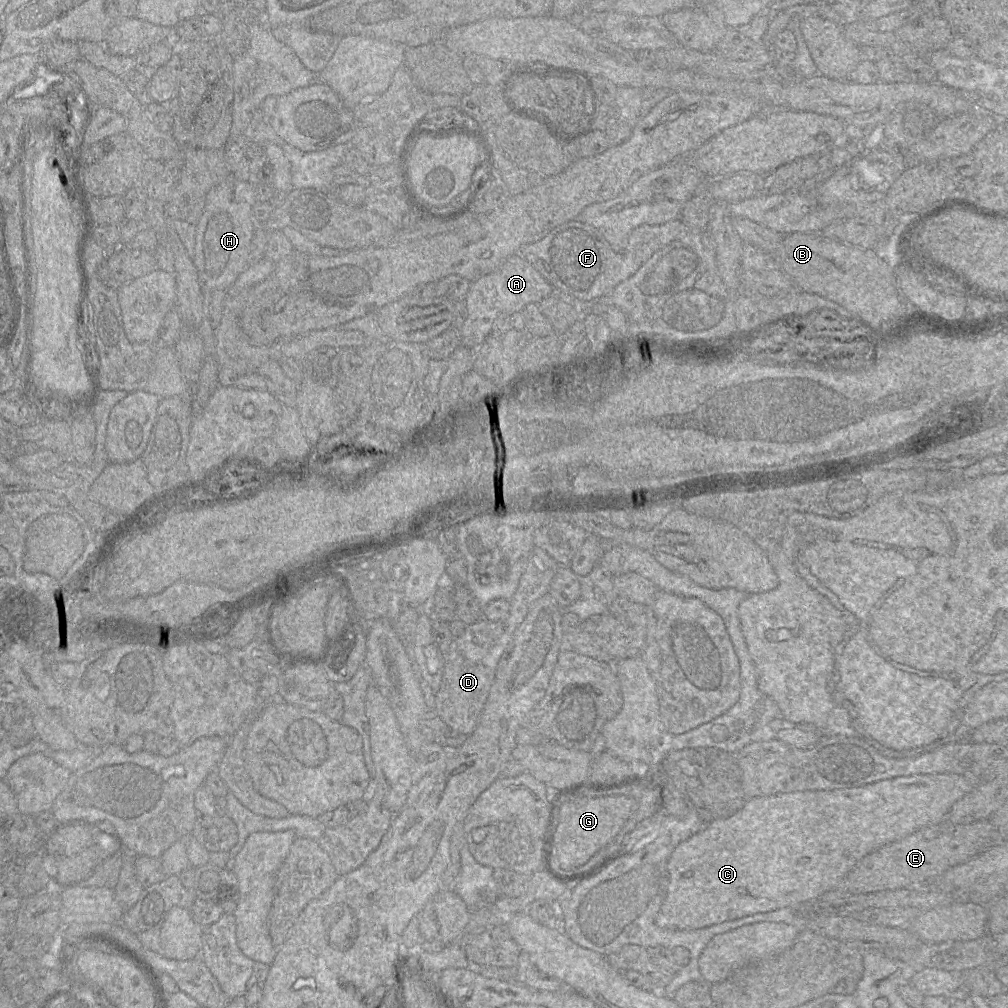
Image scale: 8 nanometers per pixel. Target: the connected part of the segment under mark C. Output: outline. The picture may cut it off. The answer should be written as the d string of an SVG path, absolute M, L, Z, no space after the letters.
M917 774L885 779L853 788L796 791L750 798L734 815L727 818L715 818L704 830L681 842L674 849L667 863L669 873L667 895L656 915L655 923L658 927L668 929L700 929L756 913L794 907L800 903L817 899L824 893L835 889L845 875L869 853L884 845L898 841L920 828L946 820L952 806L972 791L977 784L979 783L958 774Z

